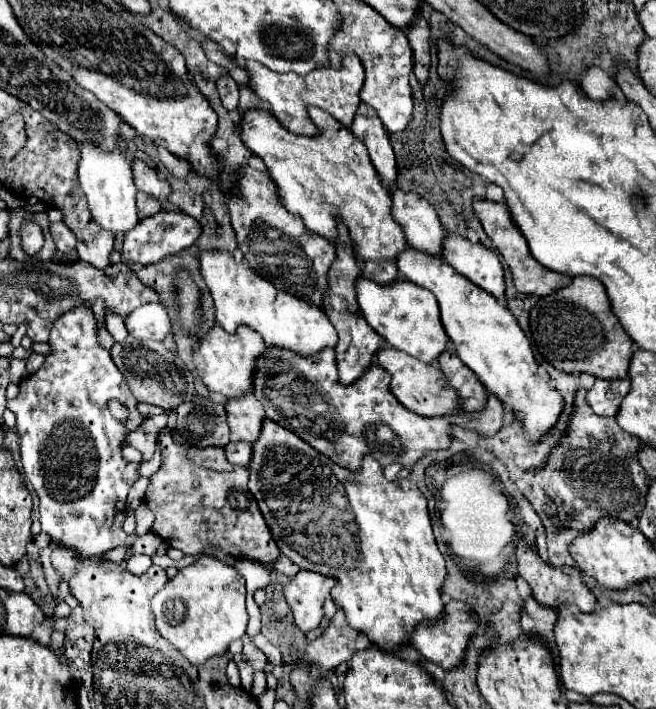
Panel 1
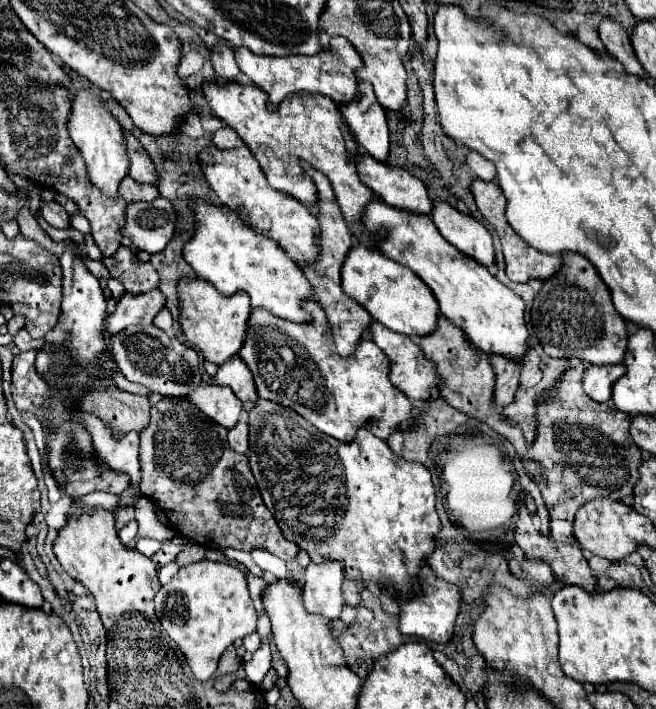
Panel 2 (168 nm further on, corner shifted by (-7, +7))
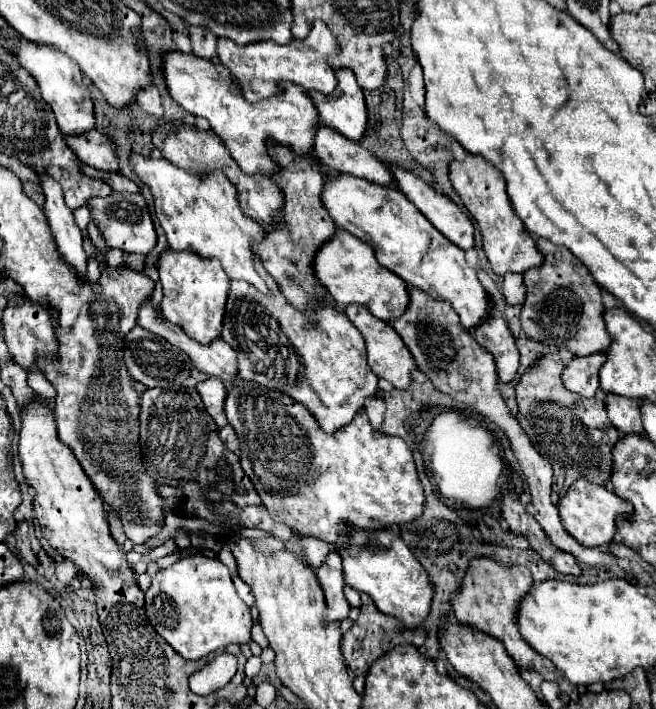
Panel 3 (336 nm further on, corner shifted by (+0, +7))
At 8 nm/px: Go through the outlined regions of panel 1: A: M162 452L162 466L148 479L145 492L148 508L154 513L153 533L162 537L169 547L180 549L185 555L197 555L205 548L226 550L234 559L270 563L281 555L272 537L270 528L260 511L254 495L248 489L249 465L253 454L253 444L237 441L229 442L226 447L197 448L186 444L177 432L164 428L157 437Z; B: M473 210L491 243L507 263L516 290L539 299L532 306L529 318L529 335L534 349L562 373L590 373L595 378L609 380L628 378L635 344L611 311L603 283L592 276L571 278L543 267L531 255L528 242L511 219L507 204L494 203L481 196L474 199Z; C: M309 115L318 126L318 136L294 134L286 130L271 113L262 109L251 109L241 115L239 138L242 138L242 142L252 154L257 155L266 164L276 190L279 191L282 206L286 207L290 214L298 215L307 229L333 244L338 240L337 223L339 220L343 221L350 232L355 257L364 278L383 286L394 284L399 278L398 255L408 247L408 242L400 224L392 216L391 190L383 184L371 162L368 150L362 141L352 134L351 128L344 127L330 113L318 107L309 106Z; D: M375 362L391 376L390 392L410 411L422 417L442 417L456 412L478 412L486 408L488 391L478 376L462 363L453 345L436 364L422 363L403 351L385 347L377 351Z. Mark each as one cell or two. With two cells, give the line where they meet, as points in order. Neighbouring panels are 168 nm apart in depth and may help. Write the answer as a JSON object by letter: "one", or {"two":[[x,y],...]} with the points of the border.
{"A":{"two":[[223,447],[225,457],[232,464],[248,468]]},"B":{"two":[[572,278],[565,286],[538,298]]},"C":"one","D":{"two":[[436,364],[446,381],[457,392],[458,401],[463,411]]}}

